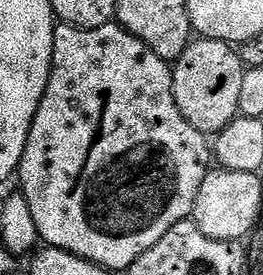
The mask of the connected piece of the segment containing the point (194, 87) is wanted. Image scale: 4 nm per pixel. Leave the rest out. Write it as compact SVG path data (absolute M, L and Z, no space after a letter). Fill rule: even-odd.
M197 37L172 64L173 96L185 120L206 137L216 137L239 115L239 88L246 66L230 44L218 39ZM177 62L177 63L176 63Z

